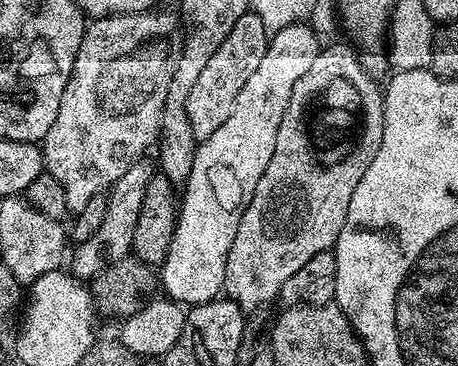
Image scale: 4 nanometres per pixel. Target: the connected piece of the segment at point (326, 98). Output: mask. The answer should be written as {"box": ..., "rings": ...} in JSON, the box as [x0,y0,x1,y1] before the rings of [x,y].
{"box":[223,43,383,313],"rings":[[[335,43],[332,47],[324,46],[319,56],[309,65],[309,70],[301,76],[301,81],[293,85],[293,93],[289,93],[289,101],[285,105],[285,117],[281,117],[281,129],[277,129],[277,145],[273,145],[273,158],[269,165],[265,165],[265,173],[257,181],[257,189],[253,189],[253,201],[245,209],[241,217],[241,225],[237,225],[237,237],[233,237],[233,245],[229,245],[229,257],[225,261],[225,281],[223,291],[226,298],[235,302],[245,313],[266,308],[266,303],[279,299],[279,290],[305,261],[317,257],[317,253],[330,251],[334,248],[337,237],[345,225],[345,217],[349,213],[349,201],[353,198],[353,189],[357,189],[357,181],[365,177],[365,169],[369,169],[369,161],[377,157],[377,149],[383,140],[383,92],[380,84],[363,68],[362,58],[357,54],[354,46],[346,47],[343,43]]]}

